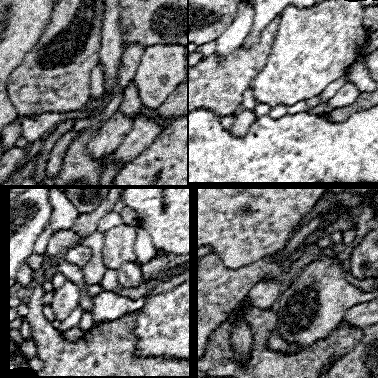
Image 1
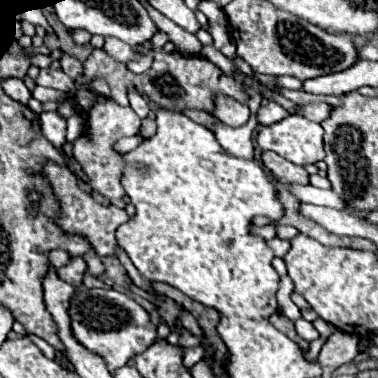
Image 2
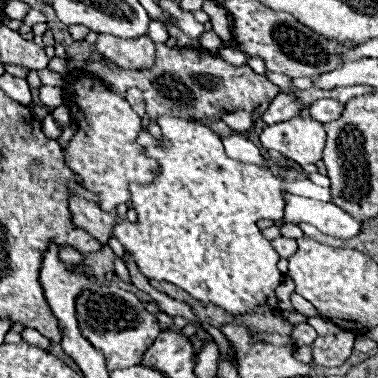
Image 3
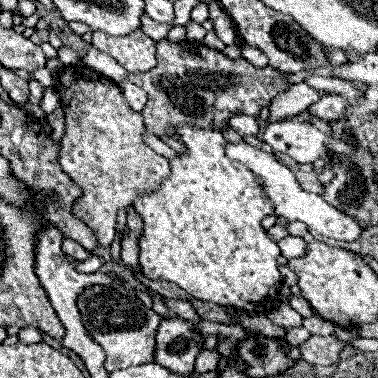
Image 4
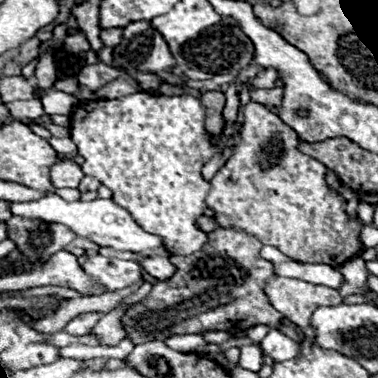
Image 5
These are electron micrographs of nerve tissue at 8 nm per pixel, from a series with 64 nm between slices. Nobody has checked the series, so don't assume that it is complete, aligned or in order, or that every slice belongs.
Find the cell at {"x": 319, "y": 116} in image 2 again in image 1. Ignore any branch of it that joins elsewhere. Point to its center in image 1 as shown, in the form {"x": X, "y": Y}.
{"x": 126, "y": 73}

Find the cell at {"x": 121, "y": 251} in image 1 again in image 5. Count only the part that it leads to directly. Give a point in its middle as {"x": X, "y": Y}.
{"x": 280, "y": 194}

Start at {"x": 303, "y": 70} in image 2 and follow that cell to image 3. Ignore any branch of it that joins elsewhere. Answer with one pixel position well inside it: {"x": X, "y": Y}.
{"x": 288, "y": 47}

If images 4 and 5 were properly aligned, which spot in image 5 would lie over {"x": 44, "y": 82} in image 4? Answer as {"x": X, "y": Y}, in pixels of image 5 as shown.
{"x": 364, "y": 234}

